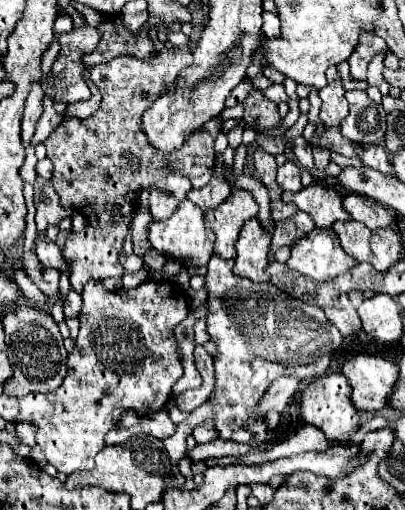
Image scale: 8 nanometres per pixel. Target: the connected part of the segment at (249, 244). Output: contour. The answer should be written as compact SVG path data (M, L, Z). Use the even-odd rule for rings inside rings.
M248 219L236 243L238 257L234 263L234 273L238 277L246 277L252 281L268 281L266 265L270 243L272 235L262 227L262 223L258 219Z

